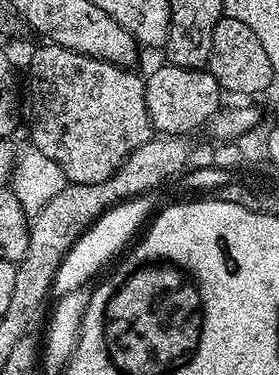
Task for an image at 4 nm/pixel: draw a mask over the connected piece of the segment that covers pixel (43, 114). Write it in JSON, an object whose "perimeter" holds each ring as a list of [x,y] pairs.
{"perimeter":[[[42,43],[31,55],[26,85],[24,81],[24,101],[30,104],[30,137],[34,140],[31,142],[33,148],[48,155],[48,159],[60,167],[69,184],[107,181],[132,151],[150,141],[152,126],[146,106],[146,82],[130,72],[134,71],[49,43]]]}

